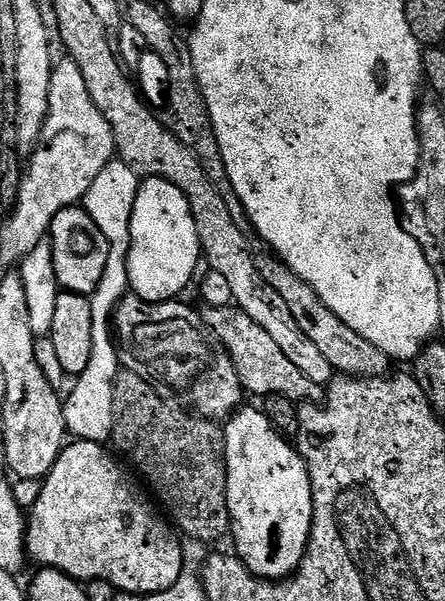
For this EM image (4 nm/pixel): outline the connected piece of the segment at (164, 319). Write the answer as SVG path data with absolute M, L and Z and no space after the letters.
M133 293L126 296L120 307L122 331L126 334L120 339L123 362L142 372L163 392L179 395L174 397L189 410L215 421L225 420L244 403L238 370L224 345L206 324L203 312L193 311L182 302L149 303Z

